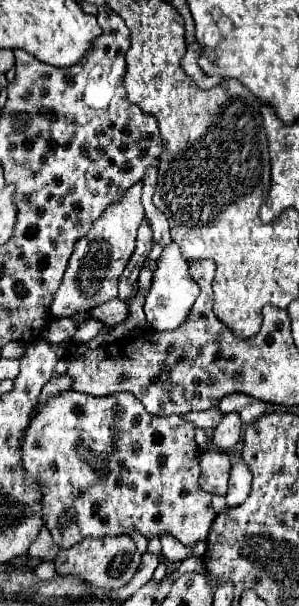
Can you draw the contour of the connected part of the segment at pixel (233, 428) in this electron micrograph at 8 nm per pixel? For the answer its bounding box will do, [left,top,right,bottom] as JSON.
[212,413,242,451]

